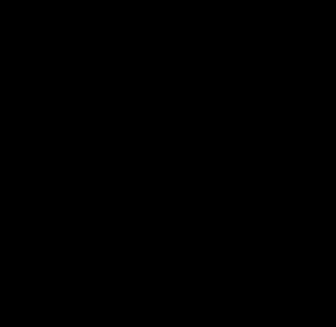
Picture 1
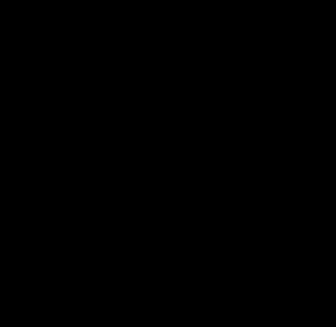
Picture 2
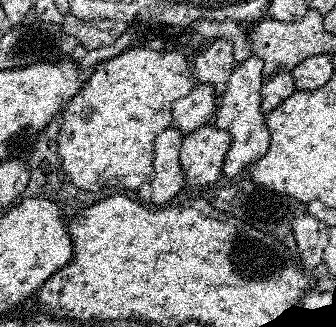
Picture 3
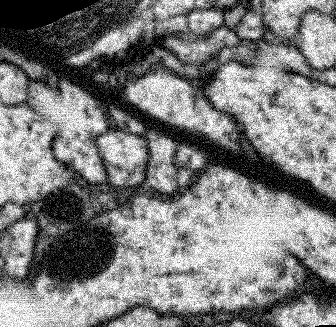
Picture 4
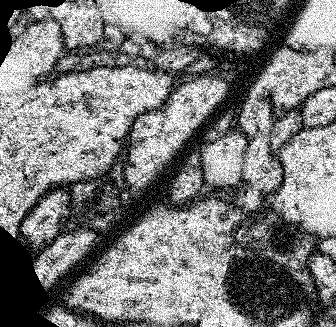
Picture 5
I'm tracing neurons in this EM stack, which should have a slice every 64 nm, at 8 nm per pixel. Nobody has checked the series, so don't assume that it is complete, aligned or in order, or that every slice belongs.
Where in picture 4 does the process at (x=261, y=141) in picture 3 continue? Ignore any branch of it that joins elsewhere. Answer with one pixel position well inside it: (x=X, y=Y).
(x=75, y=147)

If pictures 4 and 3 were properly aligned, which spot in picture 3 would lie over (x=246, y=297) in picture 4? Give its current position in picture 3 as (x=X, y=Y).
(x=93, y=308)

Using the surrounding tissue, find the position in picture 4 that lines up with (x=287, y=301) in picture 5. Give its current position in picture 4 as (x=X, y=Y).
(x=66, y=262)

